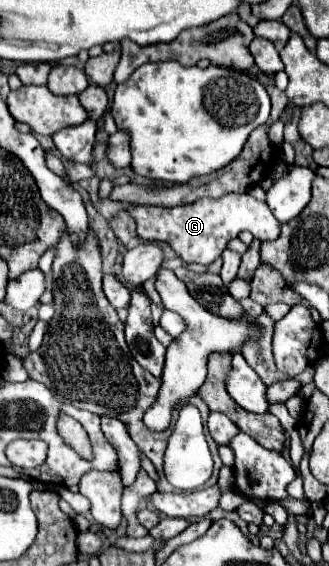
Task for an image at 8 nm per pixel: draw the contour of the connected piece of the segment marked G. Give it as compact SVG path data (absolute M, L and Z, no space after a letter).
M227 194L219 200L201 200L191 206L133 206L131 216L137 224L137 236L151 242L167 242L183 262L211 264L227 248L227 242L237 238L243 230L249 230L257 240L279 238L281 224L275 222L269 206L255 200L251 194Z

